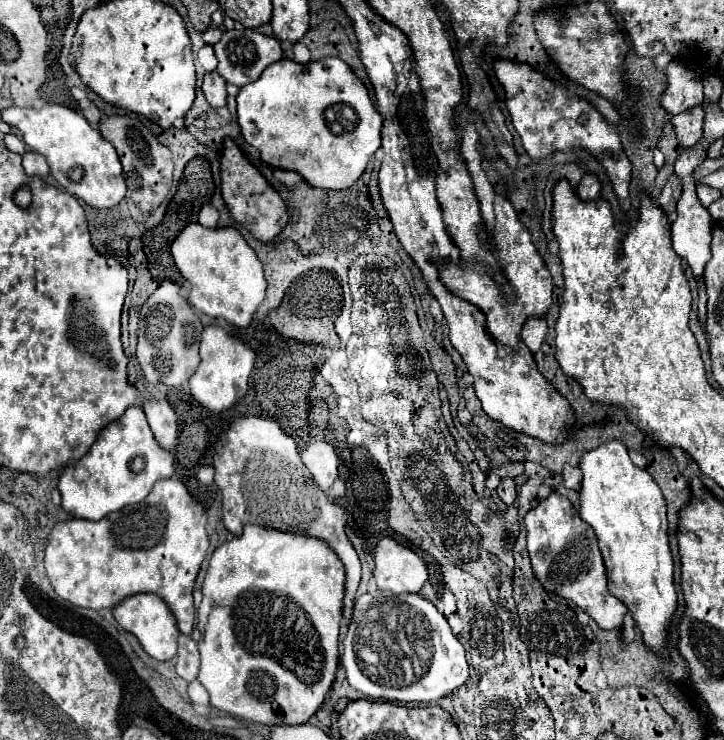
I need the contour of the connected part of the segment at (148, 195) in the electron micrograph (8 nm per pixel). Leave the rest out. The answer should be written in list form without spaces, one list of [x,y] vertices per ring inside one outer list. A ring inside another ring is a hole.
[[[107,116],[99,122],[99,132],[115,146],[121,158],[129,198],[137,204],[141,212],[153,212],[165,200],[171,186],[173,160],[169,148],[159,144],[151,130],[135,116]]]

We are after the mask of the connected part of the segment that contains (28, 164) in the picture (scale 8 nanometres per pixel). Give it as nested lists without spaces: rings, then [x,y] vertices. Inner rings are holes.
[[[25,152],[23,154],[23,168],[25,168],[27,176],[47,178],[47,174],[49,174],[47,160],[41,154],[37,154],[37,152]]]

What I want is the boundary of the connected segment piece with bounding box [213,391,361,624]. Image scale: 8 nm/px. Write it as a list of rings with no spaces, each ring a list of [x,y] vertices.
[[[248,391],[242,402],[232,408],[234,407],[238,409],[238,414],[223,433],[225,440],[219,442],[219,448],[213,456],[215,484],[223,498],[225,528],[231,534],[239,536],[245,524],[255,524],[279,532],[313,536],[329,544],[329,548],[339,556],[345,566],[347,580],[343,600],[343,624],[349,622],[355,600],[353,596],[361,578],[361,562],[353,544],[345,536],[347,516],[343,508],[333,504],[319,490],[319,486],[315,486],[315,480],[311,478],[311,474],[307,474],[307,468],[299,458],[295,440],[287,436],[275,420],[251,416],[251,392]]]

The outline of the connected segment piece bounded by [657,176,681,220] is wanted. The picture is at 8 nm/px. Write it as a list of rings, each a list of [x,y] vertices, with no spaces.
[[[675,176],[665,184],[665,188],[663,188],[661,196],[657,198],[657,204],[667,212],[669,220],[673,220],[673,218],[675,218],[675,204],[677,204],[677,200],[679,200],[679,196],[681,196],[681,188],[679,188],[679,190],[673,190],[673,188],[671,188],[673,180],[675,180]]]

